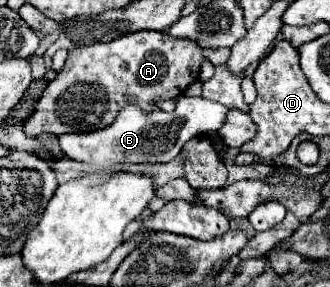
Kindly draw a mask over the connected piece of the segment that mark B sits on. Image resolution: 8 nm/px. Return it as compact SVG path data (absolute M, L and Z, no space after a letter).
M181 95L179 109L173 113L157 111L157 113L147 115L147 113L141 113L141 109L125 107L117 115L113 125L93 131L93 133L59 135L59 145L67 157L91 163L97 169L107 169L113 163L123 163L123 161L167 163L181 153L183 145L189 139L209 133L209 131L217 131L223 125L223 121L225 121L225 105L219 105L219 103L203 99L203 97Z

